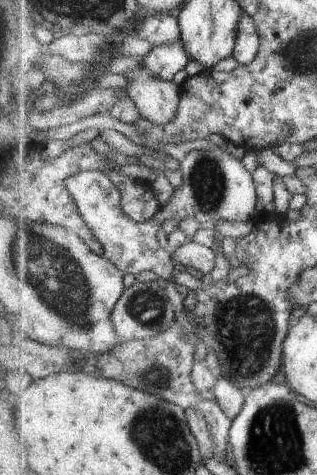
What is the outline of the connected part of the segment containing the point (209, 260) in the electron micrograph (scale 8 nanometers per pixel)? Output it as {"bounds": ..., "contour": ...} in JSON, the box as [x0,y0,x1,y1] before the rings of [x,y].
{"bounds":[171,241,216,274],"contour":[[[190,241],[178,249],[171,249],[171,260],[193,270],[195,274],[212,273],[216,267],[216,251],[196,241]]]}

